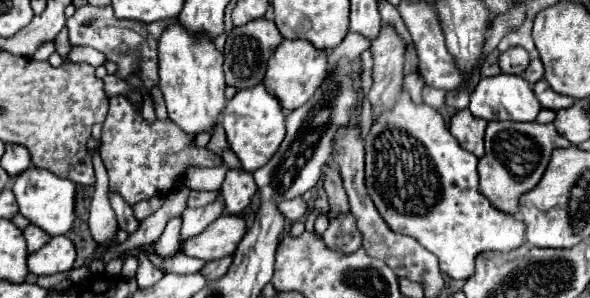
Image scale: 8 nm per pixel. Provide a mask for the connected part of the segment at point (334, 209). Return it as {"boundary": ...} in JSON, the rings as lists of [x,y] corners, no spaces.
{"boundary":[[[330,162],[326,164],[326,170],[324,172],[324,190],[328,194],[328,200],[330,200],[330,214],[328,218],[334,218],[338,216],[340,212],[348,212],[350,206],[348,206],[348,196],[346,196],[346,190],[342,186],[342,178],[340,178],[340,172],[336,168],[330,166]]]}

